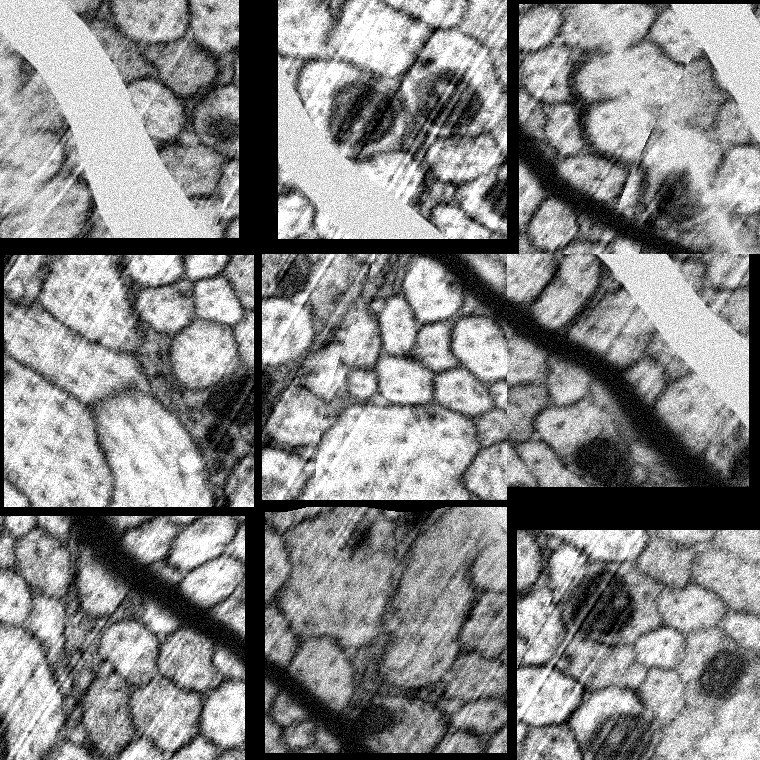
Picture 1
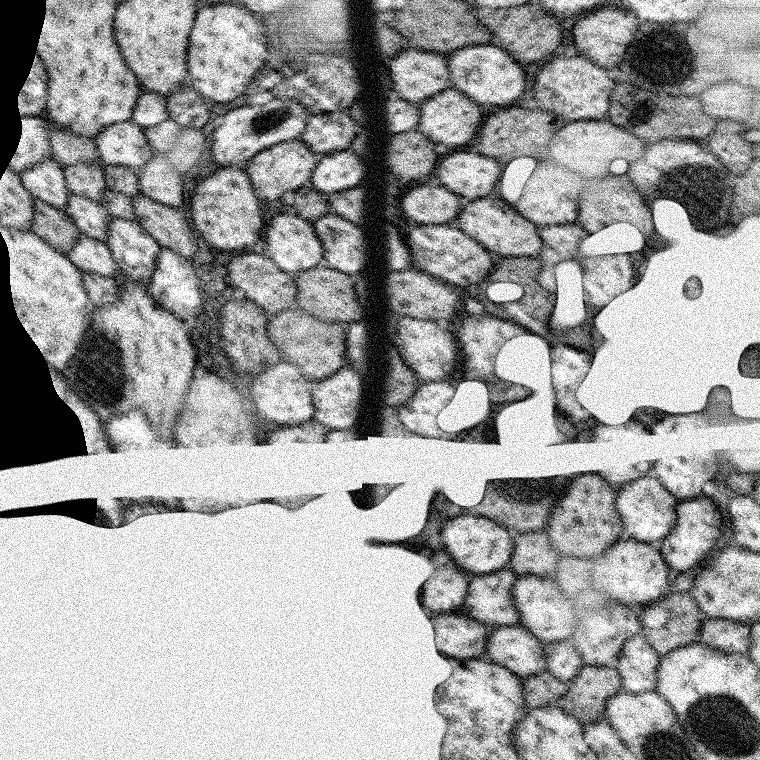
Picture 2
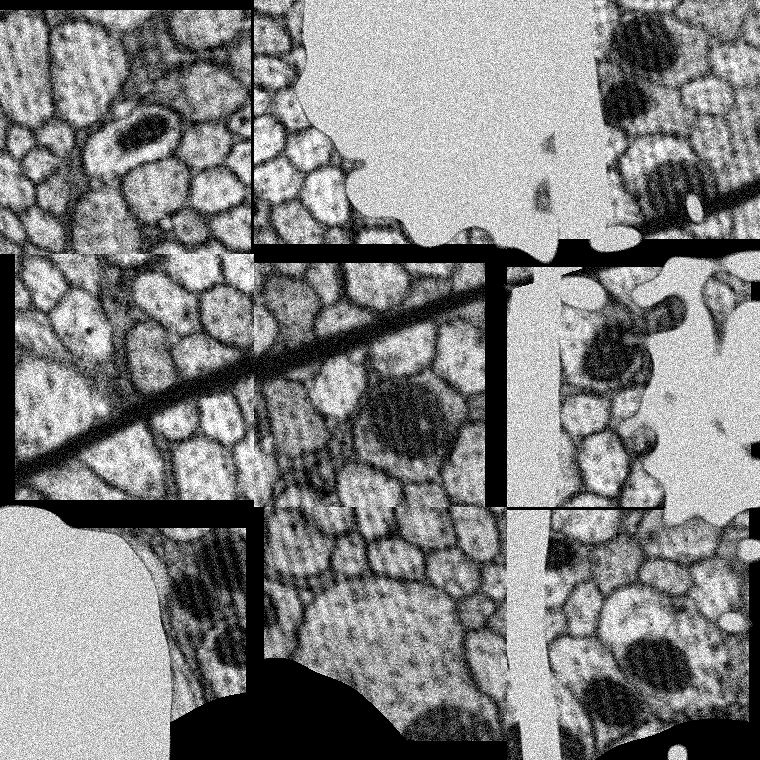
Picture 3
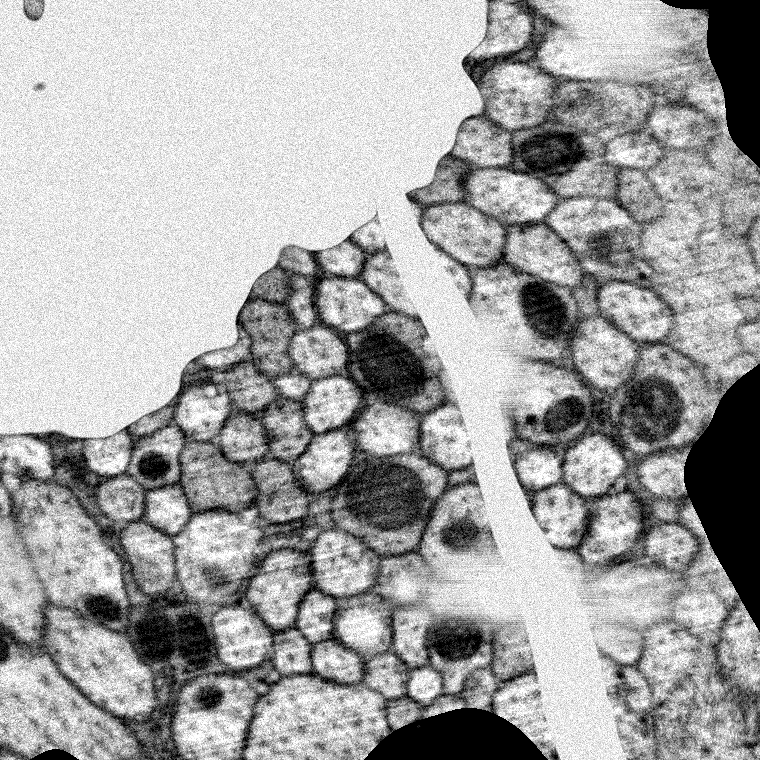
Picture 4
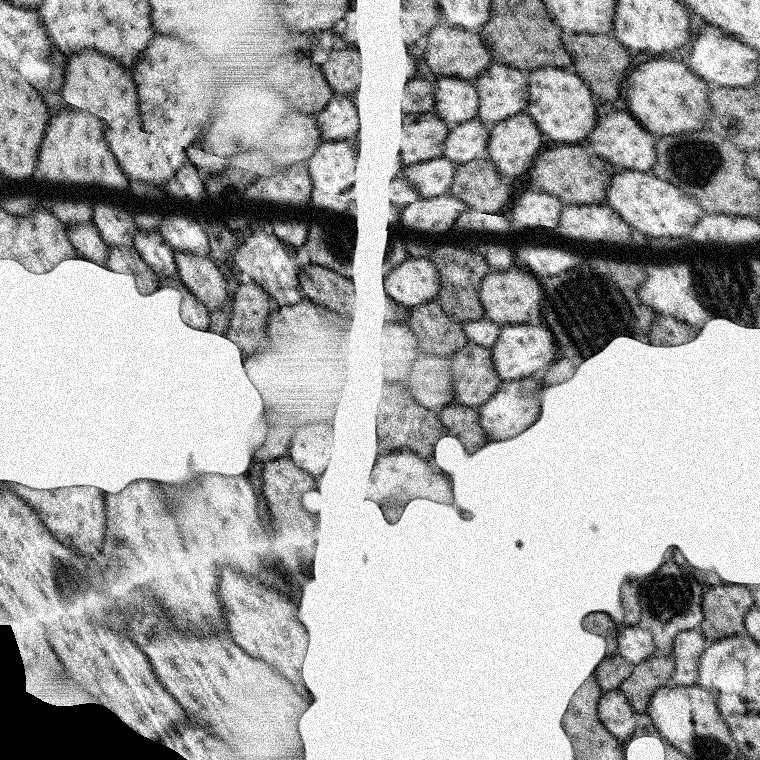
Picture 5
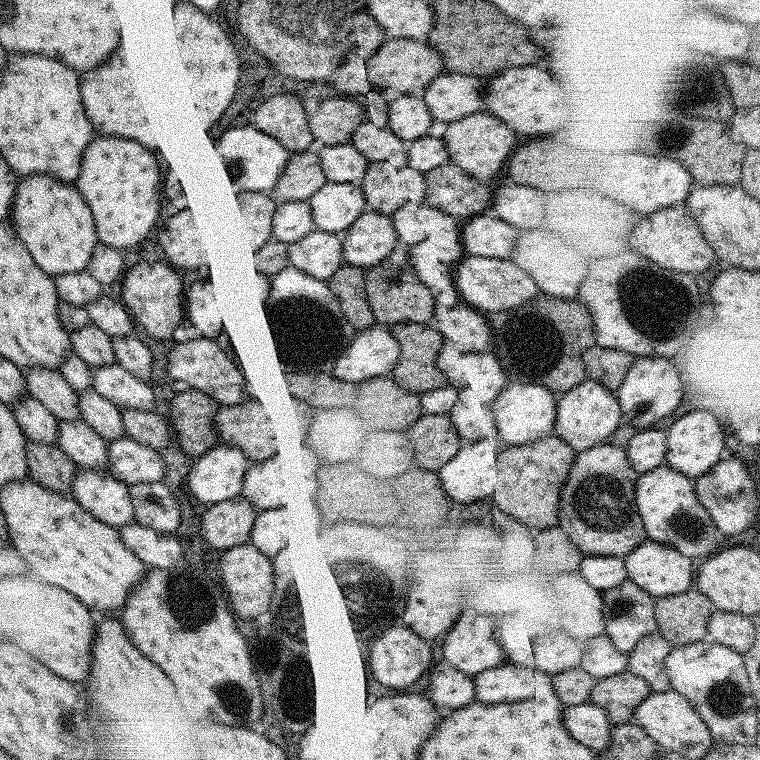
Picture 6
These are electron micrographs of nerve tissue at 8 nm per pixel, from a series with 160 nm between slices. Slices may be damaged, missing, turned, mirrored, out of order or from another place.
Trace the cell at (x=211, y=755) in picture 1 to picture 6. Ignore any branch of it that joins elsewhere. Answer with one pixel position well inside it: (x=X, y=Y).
(x=269, y=484)

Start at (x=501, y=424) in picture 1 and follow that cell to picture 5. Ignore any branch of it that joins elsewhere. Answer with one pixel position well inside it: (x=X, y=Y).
(x=610, y=673)

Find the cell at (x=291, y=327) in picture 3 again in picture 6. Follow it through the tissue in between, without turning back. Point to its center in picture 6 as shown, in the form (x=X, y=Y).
(x=419, y=343)

